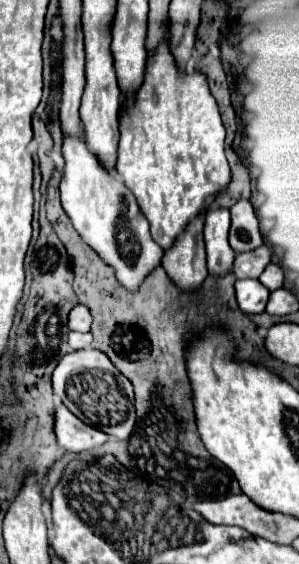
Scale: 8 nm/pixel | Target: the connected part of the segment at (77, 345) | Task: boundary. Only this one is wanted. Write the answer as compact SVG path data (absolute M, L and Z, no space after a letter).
M70 333L68 335L68 345L70 349L84 349L92 345L92 333Z

